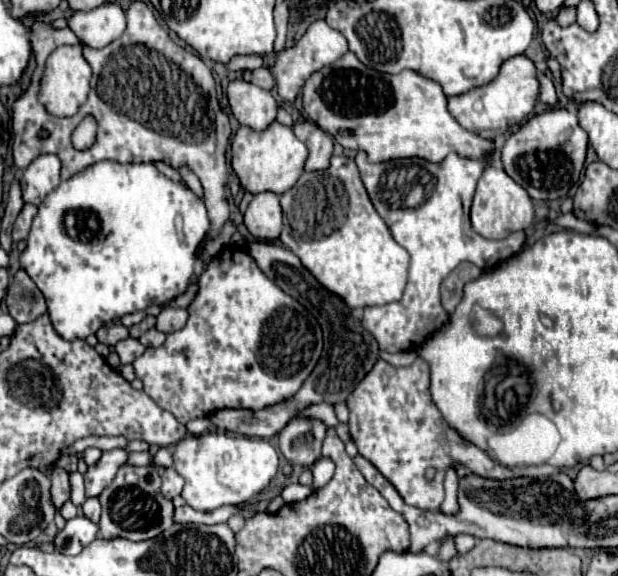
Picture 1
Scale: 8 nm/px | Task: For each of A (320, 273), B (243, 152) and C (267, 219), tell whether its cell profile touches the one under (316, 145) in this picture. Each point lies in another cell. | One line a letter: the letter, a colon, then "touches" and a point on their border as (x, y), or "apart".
A: touches (321, 170)
B: touches (303, 144)
C: apart

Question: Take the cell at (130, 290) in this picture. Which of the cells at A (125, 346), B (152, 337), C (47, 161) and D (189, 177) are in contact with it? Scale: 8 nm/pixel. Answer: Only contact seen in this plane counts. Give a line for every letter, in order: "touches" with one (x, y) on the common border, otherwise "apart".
A: apart
B: apart
C: touches (50, 193)
D: touches (192, 191)

